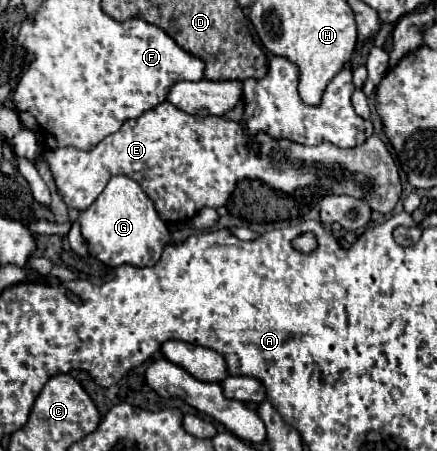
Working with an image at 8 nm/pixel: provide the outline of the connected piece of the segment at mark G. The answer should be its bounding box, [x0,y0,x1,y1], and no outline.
[77,176,171,268]

